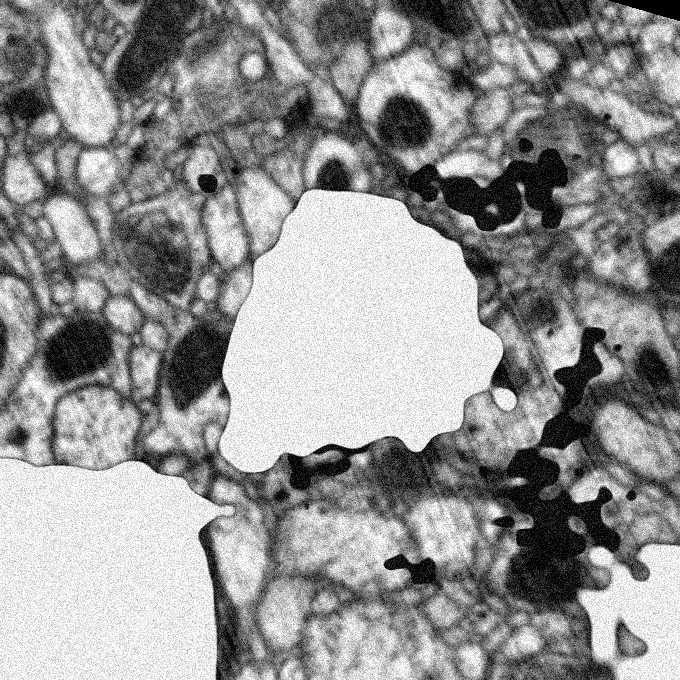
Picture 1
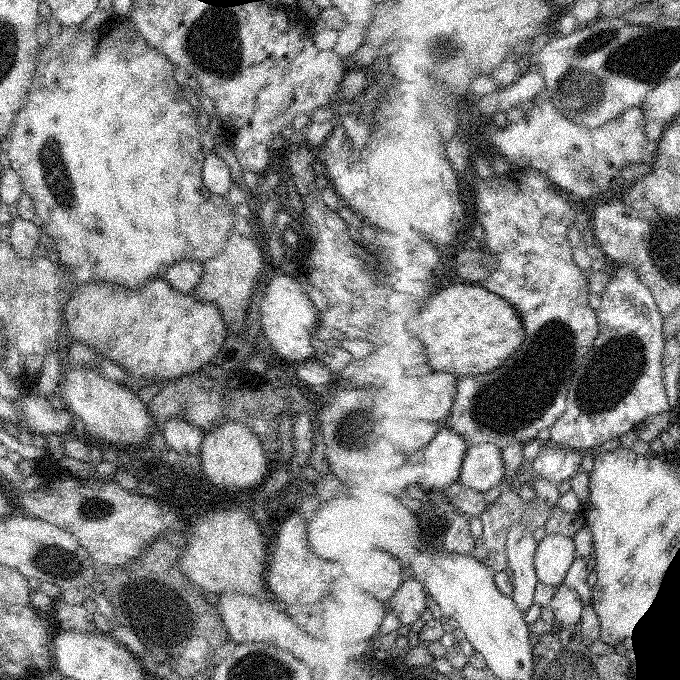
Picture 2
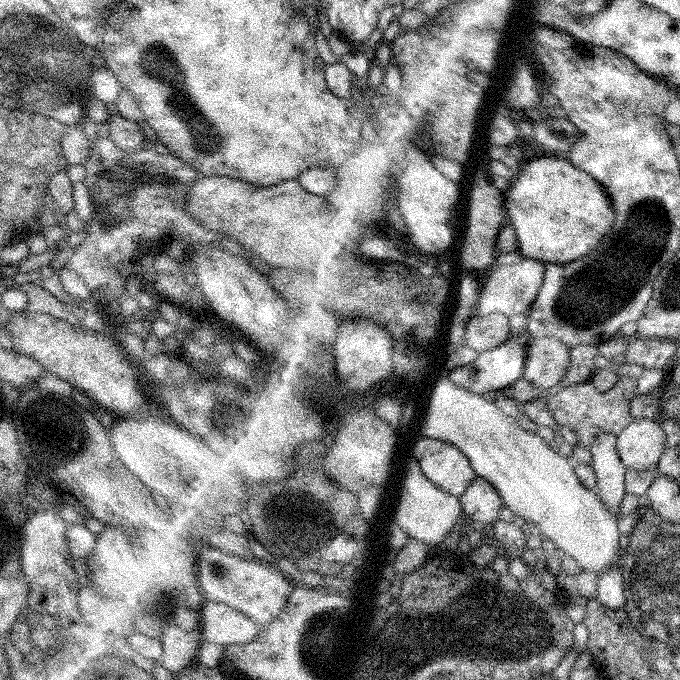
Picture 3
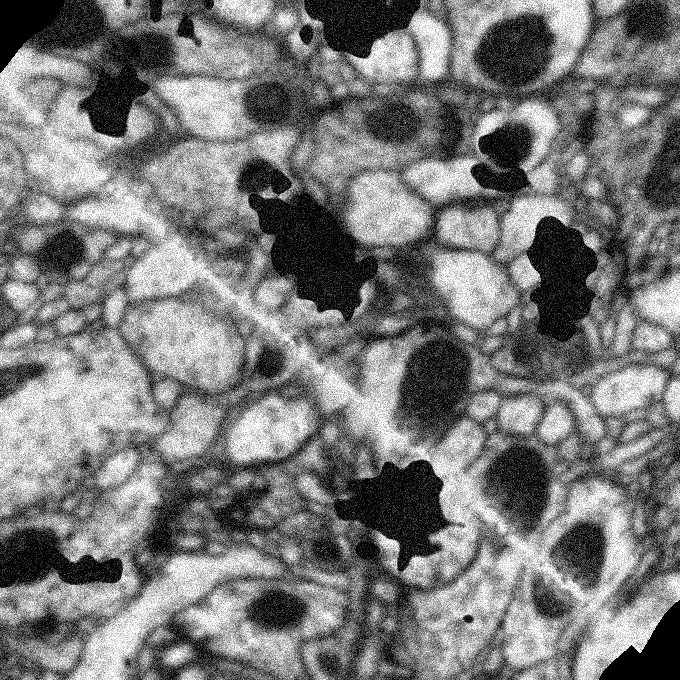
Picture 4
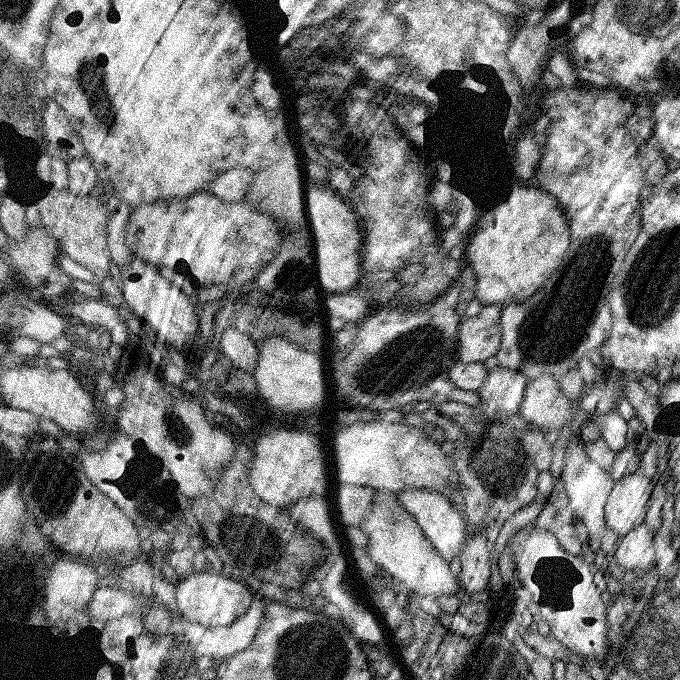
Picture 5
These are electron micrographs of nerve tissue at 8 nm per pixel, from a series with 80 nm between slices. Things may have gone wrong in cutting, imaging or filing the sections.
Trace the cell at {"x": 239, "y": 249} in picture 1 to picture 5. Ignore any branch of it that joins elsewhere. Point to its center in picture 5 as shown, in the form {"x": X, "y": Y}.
{"x": 441, "y": 523}

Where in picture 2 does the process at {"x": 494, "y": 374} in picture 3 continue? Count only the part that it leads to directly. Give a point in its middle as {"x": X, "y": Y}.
{"x": 436, "y": 466}

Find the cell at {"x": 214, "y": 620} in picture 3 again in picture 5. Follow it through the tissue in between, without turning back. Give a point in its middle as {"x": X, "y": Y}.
{"x": 221, "y": 643}

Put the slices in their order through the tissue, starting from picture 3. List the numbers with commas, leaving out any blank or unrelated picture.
3, 2, 5, 4, 1

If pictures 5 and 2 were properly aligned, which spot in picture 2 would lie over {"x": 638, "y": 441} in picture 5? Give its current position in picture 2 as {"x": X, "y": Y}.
{"x": 572, "y": 507}

